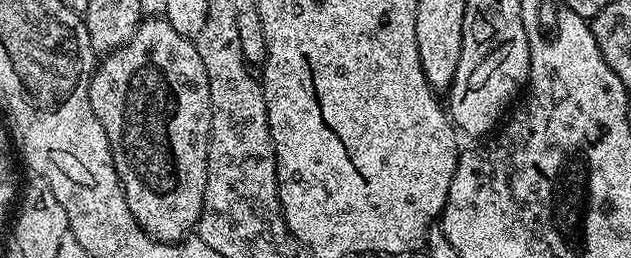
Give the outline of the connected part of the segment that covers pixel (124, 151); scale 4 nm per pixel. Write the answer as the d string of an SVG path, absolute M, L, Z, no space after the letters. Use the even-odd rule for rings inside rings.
M163 16L141 20L127 45L113 49L97 64L90 83L90 107L98 123L102 123L102 131L106 131L130 215L156 241L185 240L195 230L204 210L208 136L212 133L210 83L195 40L178 35Z

